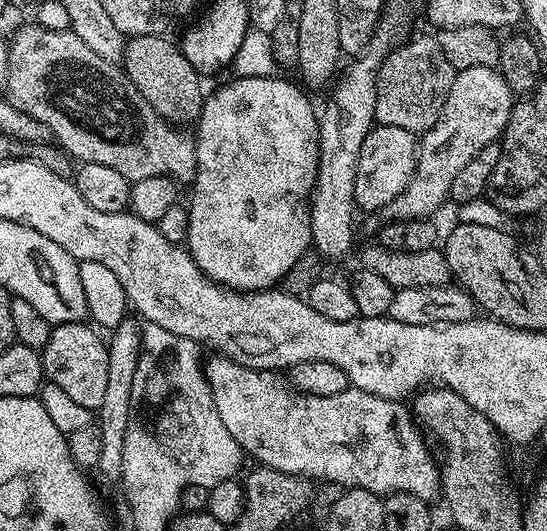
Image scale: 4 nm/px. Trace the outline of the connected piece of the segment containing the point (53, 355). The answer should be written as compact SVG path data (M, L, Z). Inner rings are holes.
M85 322L59 324L50 327L45 347L40 349L45 380L59 386L59 390L63 390L73 401L79 402L79 406L87 406L91 410L103 406L103 398L107 394L109 365L106 341L102 337L100 340L96 334L98 335Z

